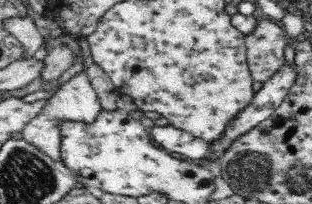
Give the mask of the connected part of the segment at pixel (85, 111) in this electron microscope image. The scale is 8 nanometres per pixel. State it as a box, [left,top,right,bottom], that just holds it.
[21,70,102,161]

